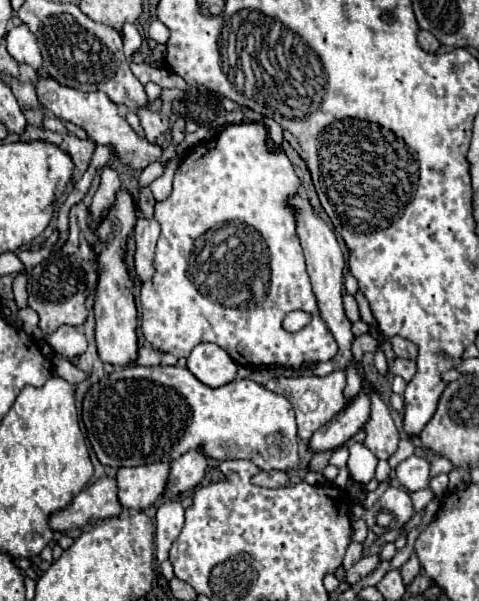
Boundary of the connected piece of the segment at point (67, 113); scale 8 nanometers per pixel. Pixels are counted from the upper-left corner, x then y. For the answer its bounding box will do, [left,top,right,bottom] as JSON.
[34,76,164,170]

